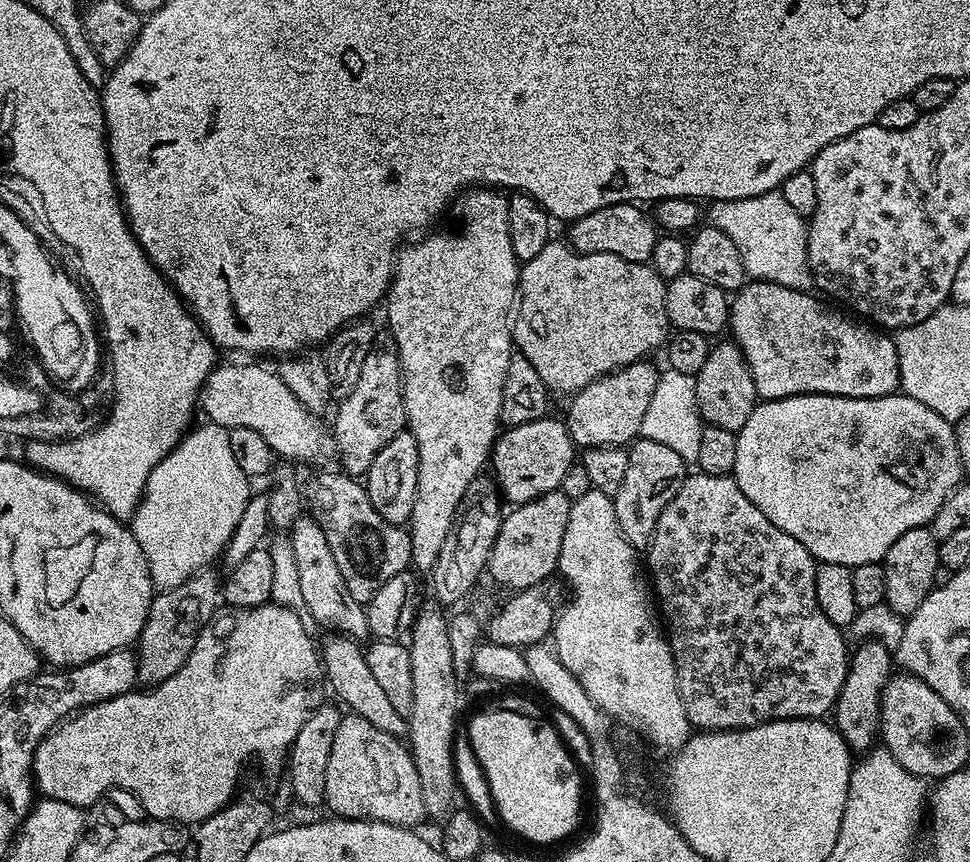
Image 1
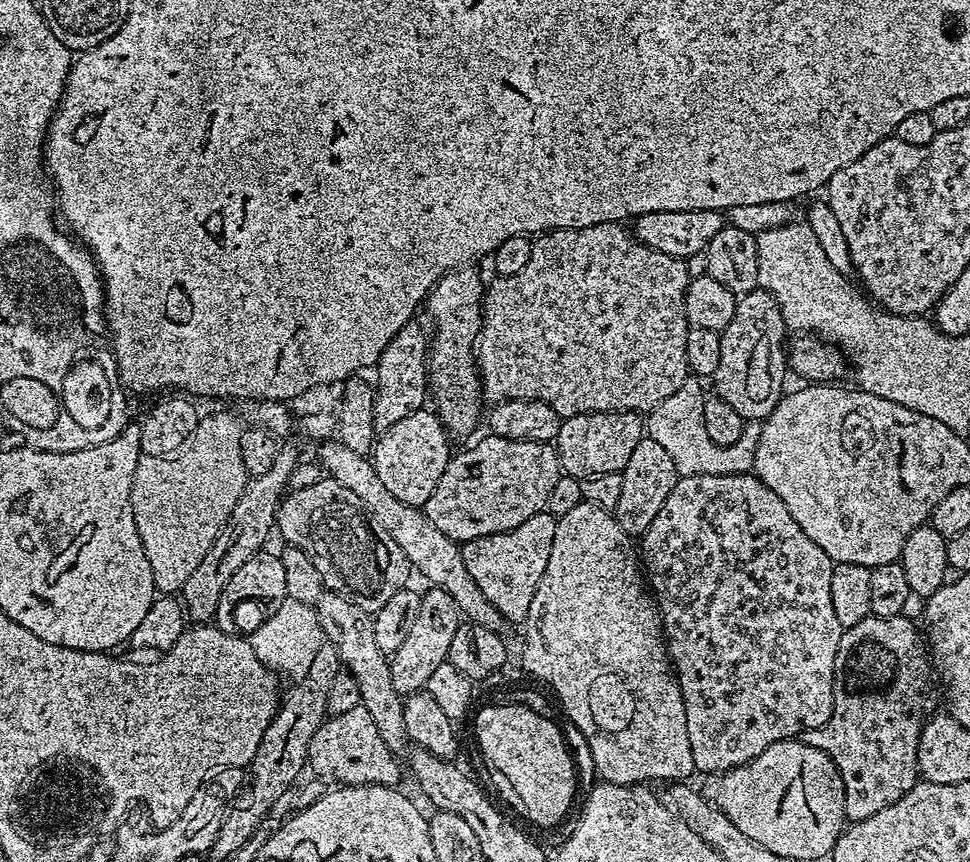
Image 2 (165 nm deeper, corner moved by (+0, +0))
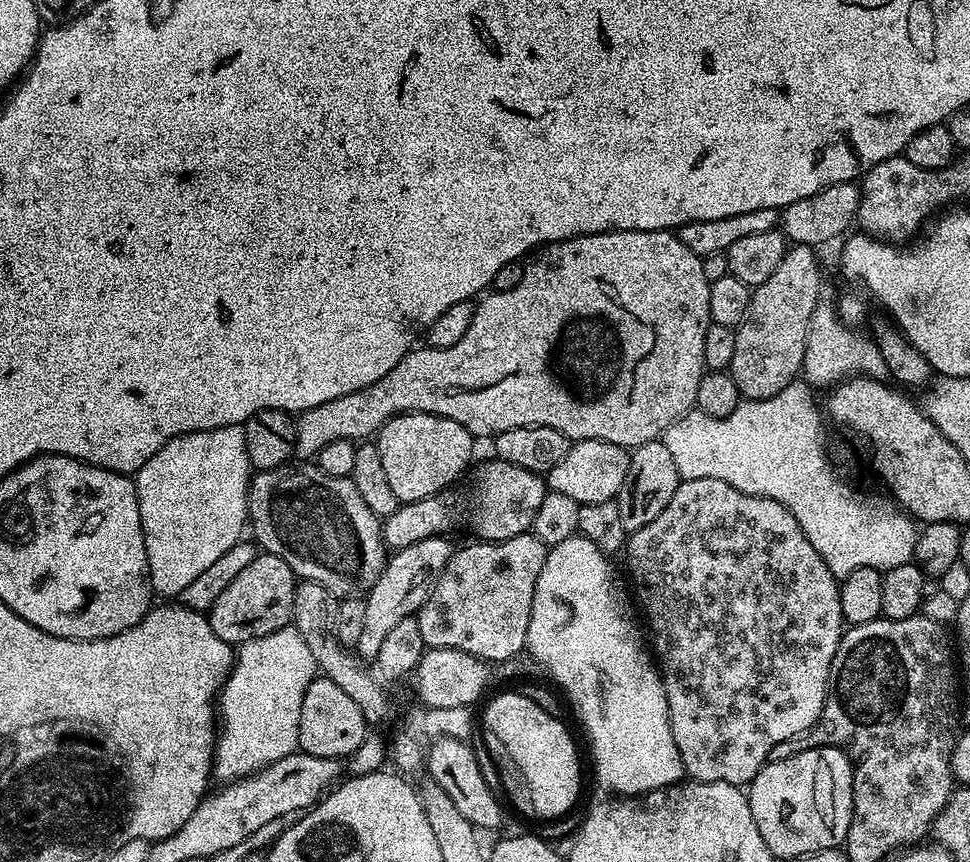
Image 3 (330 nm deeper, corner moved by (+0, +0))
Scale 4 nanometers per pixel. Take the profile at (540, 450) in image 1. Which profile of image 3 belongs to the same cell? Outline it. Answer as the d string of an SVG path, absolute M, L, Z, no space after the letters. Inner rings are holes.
M489 458L472 472L472 489L468 500L456 490L445 490L436 496L427 496L421 500L409 500L401 503L394 514L383 517L384 547L388 550L399 550L418 542L422 538L442 536L451 533L451 528L464 524L468 520L468 508L472 511L472 528L479 539L484 542L514 538L529 531L534 522L538 506L546 491L546 480L539 472L522 470L505 460Z

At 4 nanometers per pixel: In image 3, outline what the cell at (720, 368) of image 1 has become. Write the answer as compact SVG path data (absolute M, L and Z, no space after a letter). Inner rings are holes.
M793 243L782 258L782 263L778 265L778 270L774 270L774 274L770 274L770 278L766 278L766 282L762 282L758 287L752 289L746 318L742 318L742 322L736 327L734 358L730 369L743 399L774 398L774 394L778 394L778 390L786 390L786 386L790 386L790 382L801 375L804 355L808 349L810 322L814 318L817 304L822 299L820 264L816 261L816 254L818 252L815 247Z

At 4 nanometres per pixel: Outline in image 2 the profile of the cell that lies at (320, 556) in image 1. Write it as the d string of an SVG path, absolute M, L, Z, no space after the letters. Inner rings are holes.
M332 590L325 591L314 605L318 622L324 632L324 639L336 647L341 665L351 672L358 682L358 688L362 690L361 705L366 710L370 710L370 718L374 718L374 726L378 726L378 734L382 734L382 742L386 742L386 746L396 757L403 757L403 752L407 753L410 748L404 713L405 697L401 696L398 690L394 690L389 657L382 650L378 650L372 621L373 613L358 606L351 595L343 595L339 596Z

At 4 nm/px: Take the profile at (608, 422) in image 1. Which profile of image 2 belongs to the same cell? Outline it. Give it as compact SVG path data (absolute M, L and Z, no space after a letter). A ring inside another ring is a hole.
M587 412L577 416L561 419L560 429L554 441L554 447L560 459L560 471L565 476L573 476L582 481L594 478L598 474L614 474L623 472L626 462L630 462L630 454L638 447L638 442L645 439L646 420L638 412Z

